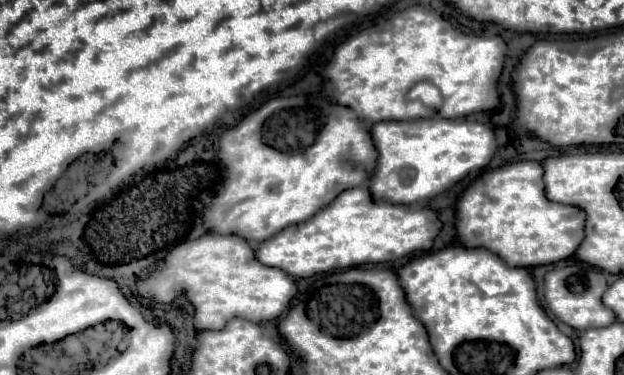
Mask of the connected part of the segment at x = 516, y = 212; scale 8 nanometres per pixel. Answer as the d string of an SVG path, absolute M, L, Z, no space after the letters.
M518 161L480 175L456 203L456 233L464 247L486 247L510 267L536 267L562 261L584 239L584 211L552 203L544 195L542 165Z

